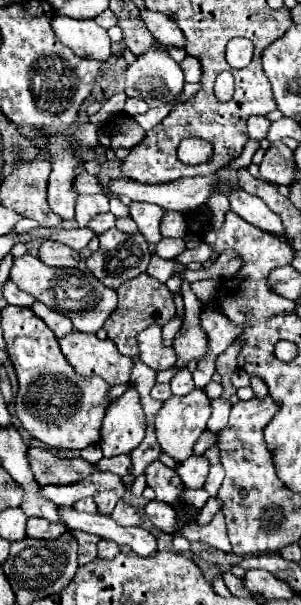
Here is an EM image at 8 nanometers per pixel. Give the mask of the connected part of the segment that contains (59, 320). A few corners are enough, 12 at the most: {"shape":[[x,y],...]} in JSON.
{"shape":[[40,304],[30,308],[48,324],[56,338],[66,336],[72,328],[72,320]]}

